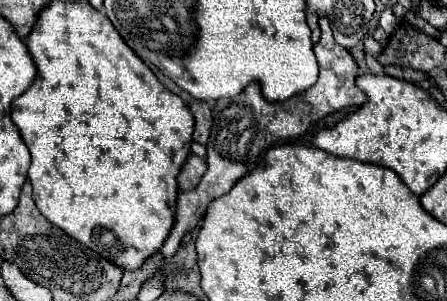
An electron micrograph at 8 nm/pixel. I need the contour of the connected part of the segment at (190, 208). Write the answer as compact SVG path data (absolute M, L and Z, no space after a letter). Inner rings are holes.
M324 16L320 18L320 30L322 30L322 38L314 46L318 66L320 66L320 78L312 88L308 88L302 94L292 96L290 100L286 100L282 104L270 104L262 98L260 86L256 82L252 82L236 98L228 98L228 100L220 98L214 104L214 108L212 108L212 114L214 114L212 116L214 118L212 134L210 134L210 140L206 144L208 170L206 170L206 174L200 180L196 190L180 192L178 210L176 210L176 224L174 224L168 240L164 242L160 254L164 254L166 258L176 254L182 236L196 228L196 224L202 220L202 216L208 208L208 202L230 192L230 188L242 176L246 176L246 168L252 168L258 164L262 150L268 150L272 144L278 144L282 140L302 136L312 124L320 122L324 116L328 116L332 112L338 112L346 106L366 104L366 100L368 100L366 94L360 88L356 88L356 84L354 84L354 80L358 76L358 64L356 64L354 56L346 48L342 48L340 44L334 42L328 18L324 18ZM268 134L272 140L268 140Z

